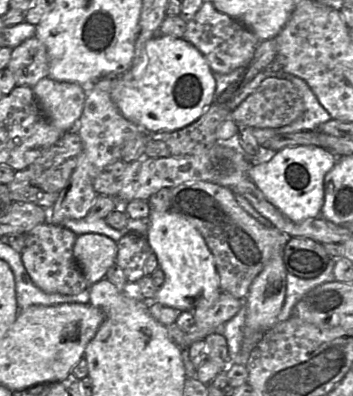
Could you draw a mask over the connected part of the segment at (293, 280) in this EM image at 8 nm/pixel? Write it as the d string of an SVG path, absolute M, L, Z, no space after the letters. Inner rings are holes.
M331 257L327 268L315 278L302 278L293 273L287 273L285 302L279 315L279 321L293 316L295 305L309 291L321 284L335 281L333 269L337 259L337 257Z

